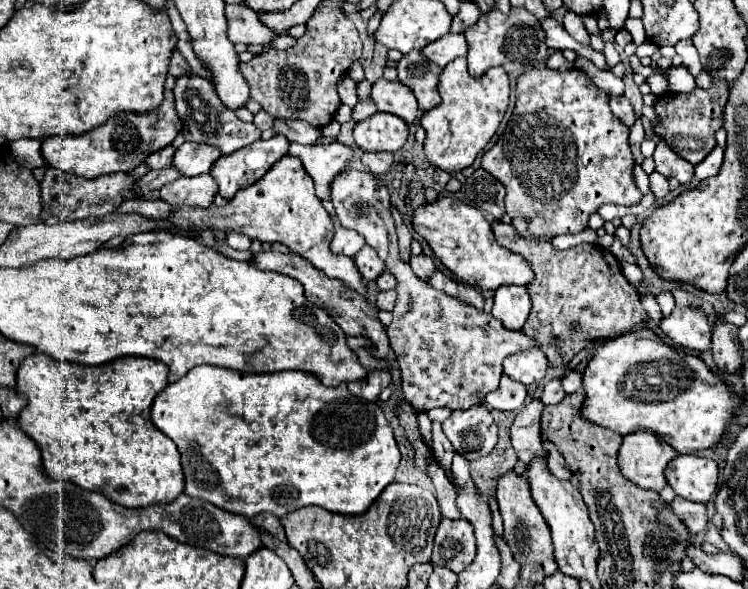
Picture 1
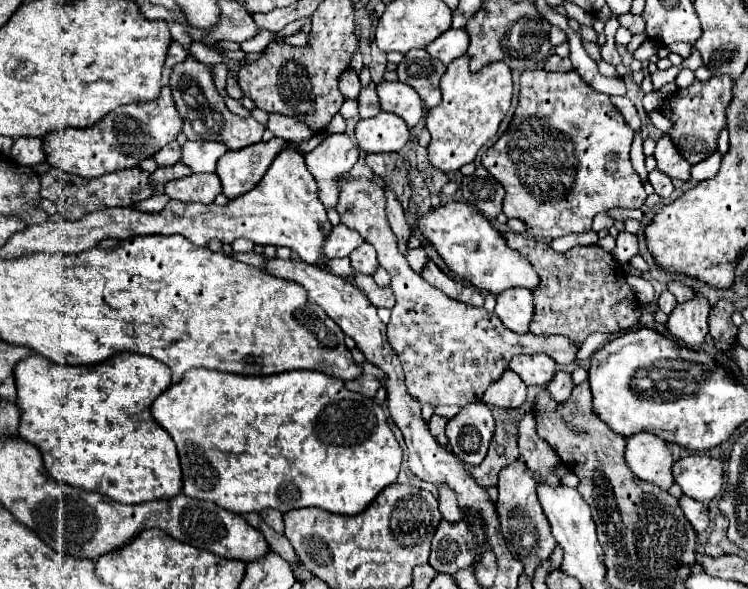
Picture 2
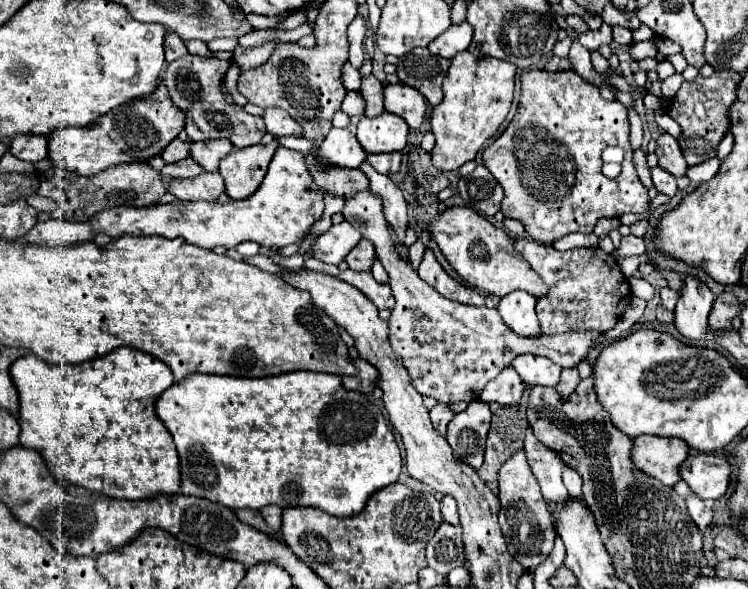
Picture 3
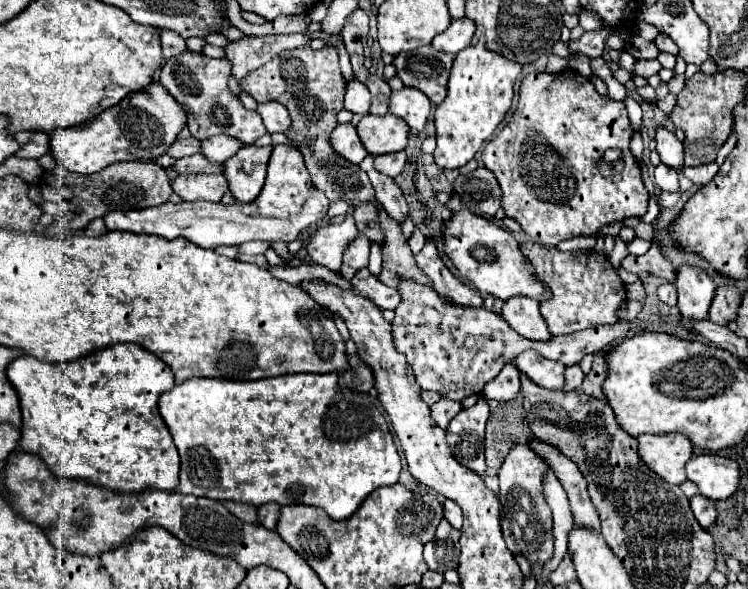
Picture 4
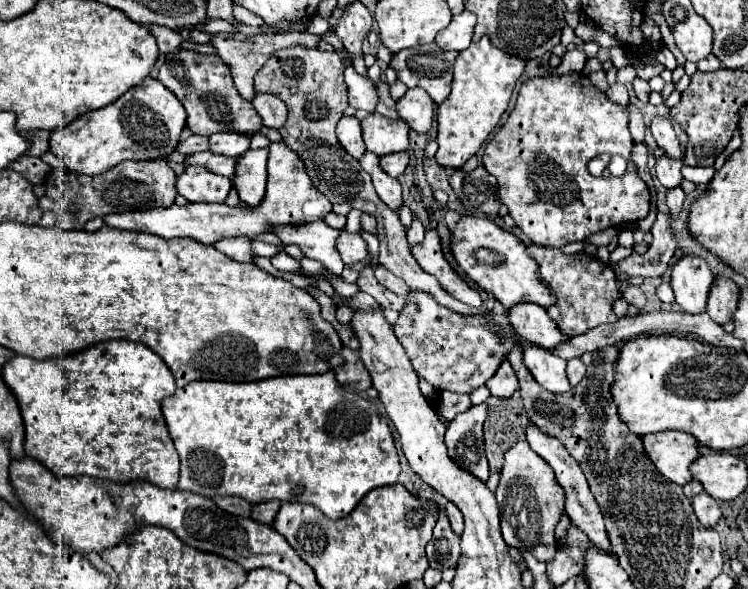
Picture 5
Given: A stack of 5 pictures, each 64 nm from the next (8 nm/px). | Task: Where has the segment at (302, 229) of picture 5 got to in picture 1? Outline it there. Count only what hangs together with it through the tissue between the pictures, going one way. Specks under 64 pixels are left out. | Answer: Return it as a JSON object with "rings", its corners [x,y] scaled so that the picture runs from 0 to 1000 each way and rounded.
{"rings":[[[449,384],[449,397],[444,404],[444,428],[449,431],[463,431],[463,435],[476,435],[479,424],[487,418],[489,411],[484,407],[484,401],[479,401],[479,394]]]}

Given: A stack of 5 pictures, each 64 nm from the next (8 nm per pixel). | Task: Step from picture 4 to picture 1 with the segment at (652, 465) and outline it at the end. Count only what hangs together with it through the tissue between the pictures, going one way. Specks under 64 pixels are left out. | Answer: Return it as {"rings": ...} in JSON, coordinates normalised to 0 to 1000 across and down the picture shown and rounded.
{"rings":[[[872,733],[837,737],[826,764],[826,798],[853,829],[882,835],[890,825],[888,795],[904,774],[901,761]]]}

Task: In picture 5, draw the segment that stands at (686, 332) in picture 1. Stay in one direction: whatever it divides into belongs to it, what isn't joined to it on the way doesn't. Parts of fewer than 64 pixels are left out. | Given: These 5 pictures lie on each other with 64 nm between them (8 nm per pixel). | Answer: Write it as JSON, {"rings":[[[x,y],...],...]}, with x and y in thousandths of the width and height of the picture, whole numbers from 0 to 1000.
{"rings":[[[914,435],[898,452],[896,469],[909,523],[920,533],[939,533],[944,526],[949,486],[955,482],[955,465],[947,448],[930,435]]]}

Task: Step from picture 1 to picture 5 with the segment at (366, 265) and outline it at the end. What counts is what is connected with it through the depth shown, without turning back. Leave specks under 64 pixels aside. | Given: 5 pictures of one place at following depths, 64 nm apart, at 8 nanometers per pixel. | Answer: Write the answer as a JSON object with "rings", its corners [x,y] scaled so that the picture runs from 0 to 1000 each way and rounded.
{"rings":[[[457,394],[449,418],[452,418],[452,428],[455,428],[463,452],[468,452],[473,445],[484,445],[492,435],[492,418],[481,397]]]}

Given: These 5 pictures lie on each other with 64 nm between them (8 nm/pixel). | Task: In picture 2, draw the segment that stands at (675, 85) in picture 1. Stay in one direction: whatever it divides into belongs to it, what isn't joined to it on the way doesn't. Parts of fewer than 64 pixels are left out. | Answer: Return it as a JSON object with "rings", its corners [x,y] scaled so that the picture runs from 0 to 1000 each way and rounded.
{"rings":[[[912,115],[909,126],[901,132],[901,143],[904,143],[909,153],[912,153],[912,149],[920,149],[925,139],[928,139],[928,122],[920,119],[920,115]]]}

